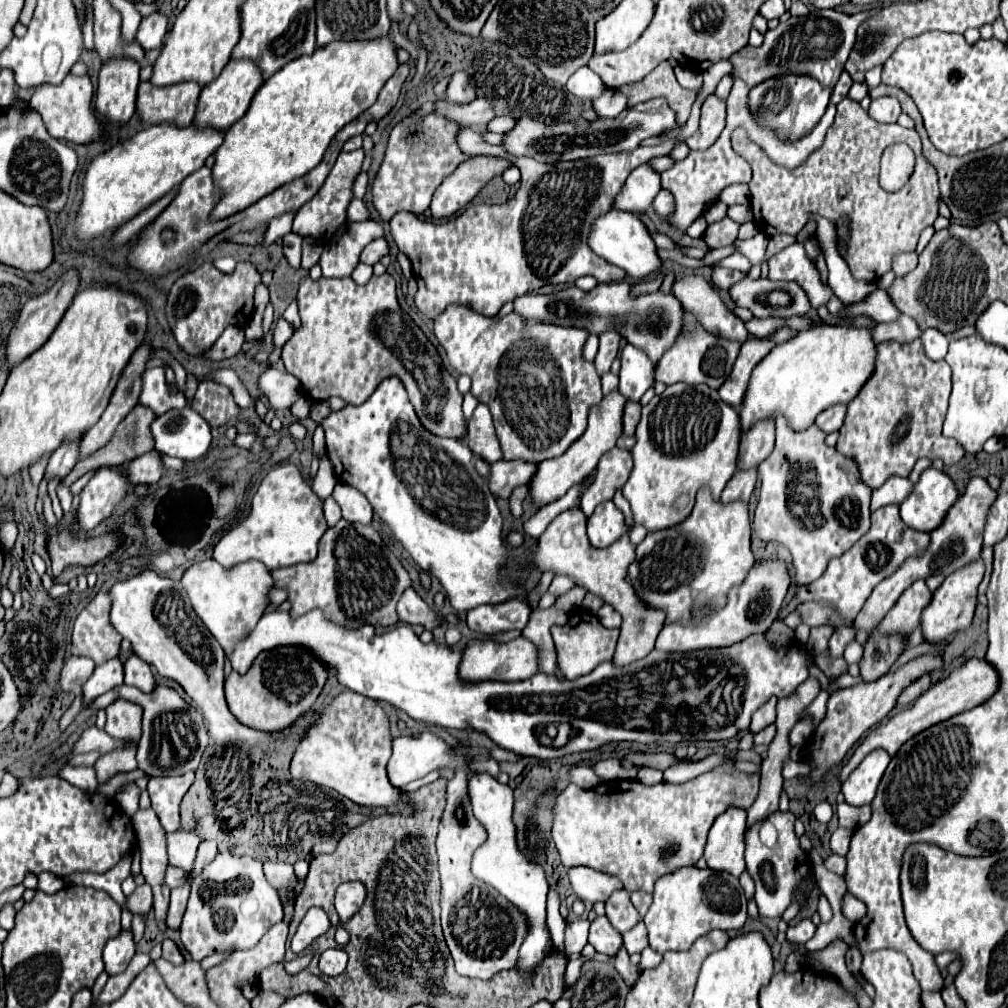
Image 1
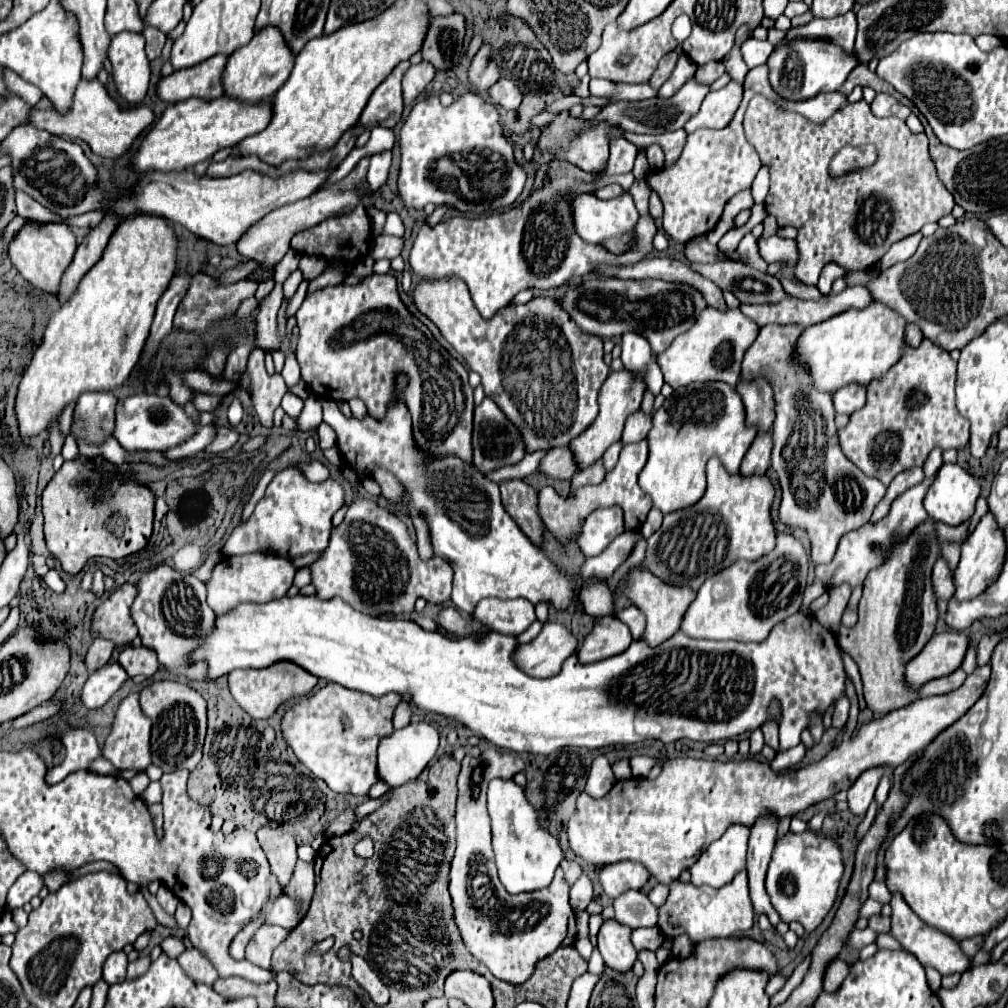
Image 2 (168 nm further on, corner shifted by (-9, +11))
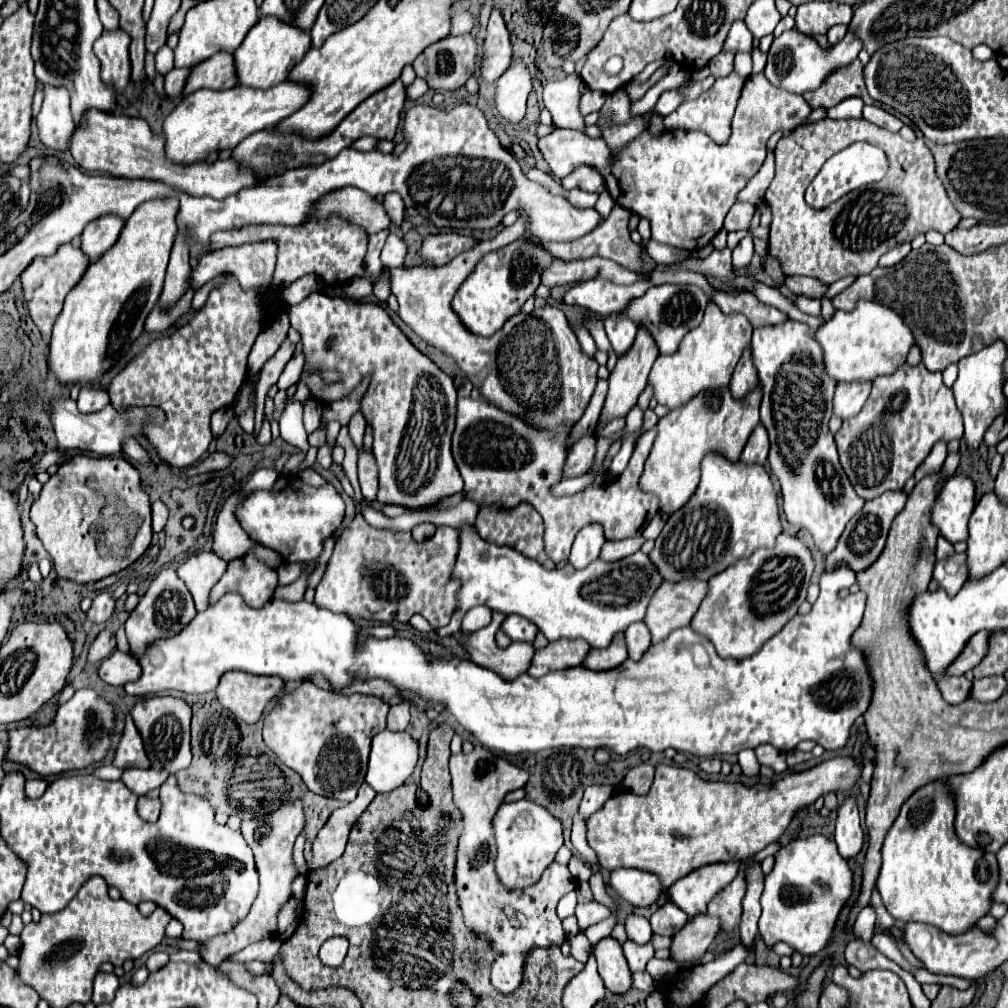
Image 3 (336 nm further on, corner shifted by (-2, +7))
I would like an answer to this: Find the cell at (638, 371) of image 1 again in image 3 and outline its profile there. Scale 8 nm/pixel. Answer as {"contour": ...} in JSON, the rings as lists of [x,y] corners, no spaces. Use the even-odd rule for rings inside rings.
{"contour":[[[609,314],[609,316],[605,316],[605,332],[611,340],[615,354],[623,356],[635,342],[637,326],[631,320],[623,318],[623,314]]]}

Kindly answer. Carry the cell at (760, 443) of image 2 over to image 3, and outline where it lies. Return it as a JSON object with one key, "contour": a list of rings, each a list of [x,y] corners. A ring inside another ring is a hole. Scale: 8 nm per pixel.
{"contour":[[[759,424],[759,426],[753,430],[747,446],[743,448],[739,462],[743,462],[743,464],[765,464],[767,454],[769,454],[767,430],[765,430],[763,424]]]}

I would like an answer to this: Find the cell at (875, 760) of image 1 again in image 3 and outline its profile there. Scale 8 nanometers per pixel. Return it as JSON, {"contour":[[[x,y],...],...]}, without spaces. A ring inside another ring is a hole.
{"contour":[[[847,796],[845,802],[839,806],[835,842],[843,858],[853,858],[863,846],[863,830],[861,830],[855,796]]]}

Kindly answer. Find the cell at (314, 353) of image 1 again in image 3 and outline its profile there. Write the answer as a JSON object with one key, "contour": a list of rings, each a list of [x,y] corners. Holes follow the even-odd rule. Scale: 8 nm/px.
{"contour":[[[313,292],[303,302],[291,306],[289,316],[291,326],[301,334],[303,342],[305,366],[301,378],[307,382],[311,394],[319,402],[337,402],[347,398],[363,382],[363,378],[369,376],[369,386],[361,398],[361,414],[373,430],[373,456],[379,468],[377,502],[421,508],[463,490],[463,478],[451,452],[457,412],[455,382],[433,360],[429,360],[409,342],[409,338],[391,320],[385,306],[381,306],[379,302],[331,298],[321,292]],[[325,370],[339,372],[339,382],[327,384],[323,378]]]}

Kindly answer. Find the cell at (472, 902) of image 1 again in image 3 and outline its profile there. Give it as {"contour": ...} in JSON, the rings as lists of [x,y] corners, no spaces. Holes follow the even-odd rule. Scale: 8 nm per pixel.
{"contour":[[[475,746],[471,754],[451,756],[449,768],[453,776],[453,802],[463,816],[463,832],[459,836],[455,862],[455,886],[463,924],[473,936],[489,942],[491,950],[495,952],[495,962],[491,964],[491,984],[499,992],[511,994],[523,980],[525,958],[533,948],[549,948],[553,944],[561,946],[565,942],[565,930],[555,908],[559,898],[571,892],[575,884],[569,868],[557,862],[543,872],[543,878],[531,886],[531,890],[507,890],[495,874],[495,840],[491,834],[491,818],[509,790],[525,786],[529,778],[527,770],[509,764],[483,746]]]}

